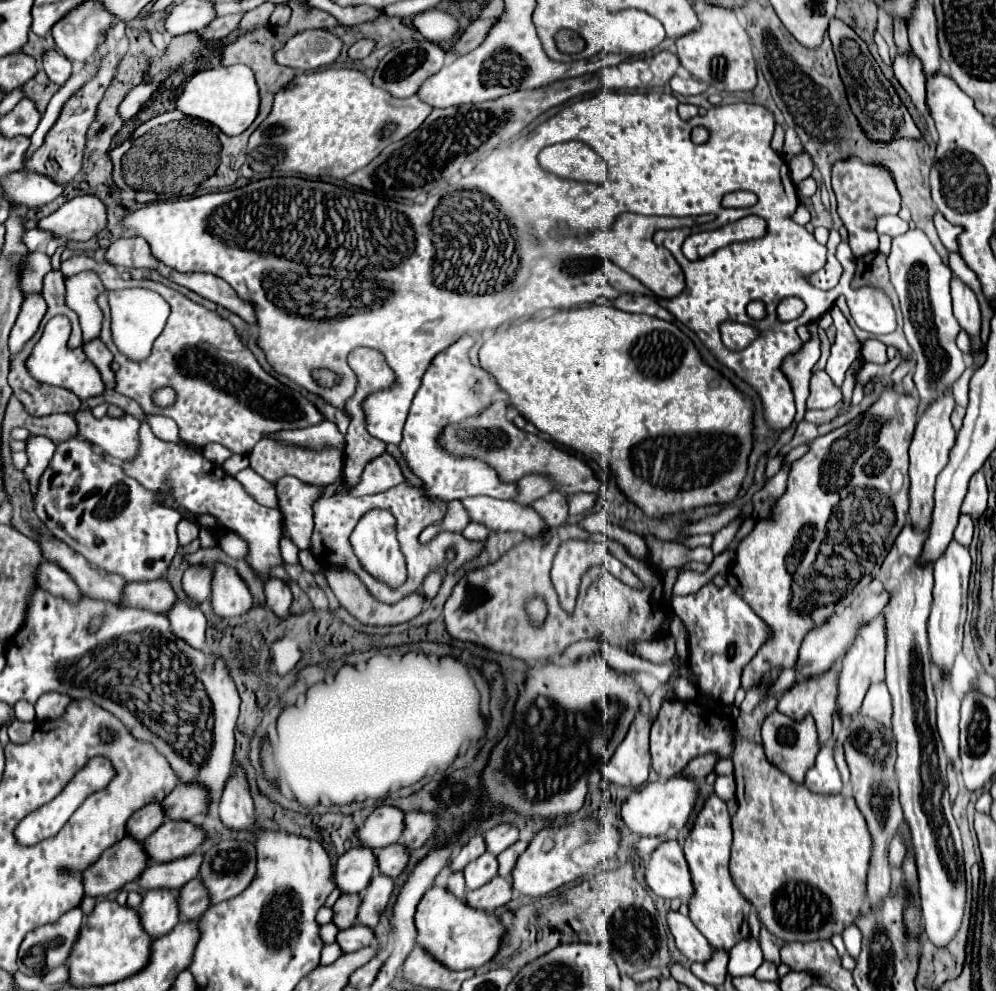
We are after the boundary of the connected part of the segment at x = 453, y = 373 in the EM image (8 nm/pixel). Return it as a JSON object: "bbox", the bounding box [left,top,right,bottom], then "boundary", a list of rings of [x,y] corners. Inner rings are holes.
{"bbox":[399,336,517,500],"boundary":[[[463,336],[457,344],[451,344],[445,352],[433,358],[433,364],[427,368],[421,388],[417,390],[407,424],[405,434],[399,444],[407,464],[411,470],[423,480],[423,488],[443,500],[461,500],[465,496],[493,496],[493,498],[515,498],[517,484],[501,482],[497,472],[483,460],[471,456],[453,456],[445,448],[439,446],[439,436],[445,426],[459,424],[471,416],[477,416],[487,406],[491,406],[493,396],[501,390],[493,376],[483,370],[481,366],[473,366],[469,358],[469,350],[473,348],[475,340],[471,336]],[[469,476],[469,480],[465,480]]]}

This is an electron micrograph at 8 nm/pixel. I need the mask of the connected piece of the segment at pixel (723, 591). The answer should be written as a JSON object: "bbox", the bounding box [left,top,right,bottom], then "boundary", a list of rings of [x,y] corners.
{"bbox":[671,582,767,704],"boundary":[[[713,582],[705,584],[695,594],[675,596],[671,606],[687,626],[693,626],[689,666],[695,672],[695,686],[723,704],[733,704],[735,692],[741,686],[743,668],[765,642],[767,624],[733,592],[733,588],[719,588]]]}

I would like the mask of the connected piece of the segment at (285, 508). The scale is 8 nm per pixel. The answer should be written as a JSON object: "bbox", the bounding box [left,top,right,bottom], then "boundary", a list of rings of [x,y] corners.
{"bbox":[275,476,323,548],"boundary":[[[284,476],[275,482],[279,508],[285,516],[285,530],[297,548],[309,548],[313,532],[313,502],[321,498],[323,486],[311,486],[294,476]]]}

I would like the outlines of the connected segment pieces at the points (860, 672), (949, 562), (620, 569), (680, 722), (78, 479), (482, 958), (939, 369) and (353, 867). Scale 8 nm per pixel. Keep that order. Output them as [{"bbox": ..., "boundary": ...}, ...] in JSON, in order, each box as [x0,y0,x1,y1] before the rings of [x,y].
[{"bbox":[837,616,887,716],"boundary":[[[877,616],[865,628],[861,628],[859,636],[855,638],[853,646],[847,650],[847,654],[843,658],[841,674],[839,674],[839,700],[837,700],[837,704],[839,704],[837,708],[839,708],[841,716],[855,716],[857,710],[861,708],[867,688],[873,682],[885,680],[885,650],[887,650],[885,618]]]},{"bbox":[927,540,971,674],"boundary":[[[955,540],[949,544],[945,554],[933,564],[935,588],[933,588],[933,606],[931,606],[927,632],[929,632],[929,644],[931,644],[931,662],[943,674],[947,674],[947,672],[951,674],[953,660],[955,660],[957,652],[961,650],[963,624],[965,624],[965,616],[967,616],[967,582],[969,582],[969,572],[971,572],[969,550],[965,550]]]},{"bbox":[550,540,637,612],"boundary":[[[567,540],[567,542],[563,542],[563,544],[559,546],[559,552],[555,555],[550,573],[554,588],[557,590],[557,594],[559,594],[561,606],[563,606],[567,612],[573,612],[573,608],[575,608],[575,598],[577,598],[577,592],[579,592],[581,576],[583,576],[589,568],[598,565],[604,565],[605,568],[616,578],[619,578],[621,582],[625,582],[625,584],[629,584],[629,586],[637,586],[637,576],[633,576],[633,572],[631,572],[629,568],[625,568],[611,552],[607,552],[607,546],[605,546],[603,542],[593,542],[593,540]]]},{"bbox":[651,700,733,780],"boundary":[[[665,700],[661,704],[659,716],[651,726],[651,758],[653,770],[661,780],[667,780],[673,774],[679,774],[687,768],[689,760],[705,752],[721,752],[727,758],[733,752],[733,720],[719,716],[705,706],[685,700]]]},{"bbox":[35,436,181,582],"boundary":[[[71,436],[57,444],[55,456],[51,458],[37,484],[35,512],[47,524],[47,528],[77,554],[85,556],[91,564],[107,572],[121,574],[129,582],[163,578],[179,548],[175,528],[181,520],[181,514],[159,504],[151,490],[127,476],[123,468],[113,460],[105,460],[105,456],[89,440],[79,436]]]},{"bbox":[415,886,509,970],"boundary":[[[433,886],[425,892],[417,906],[415,914],[417,924],[417,940],[419,944],[433,954],[433,958],[441,960],[451,970],[467,970],[479,968],[489,962],[501,948],[501,936],[509,930],[507,926],[493,914],[485,910],[471,908],[465,900],[459,900],[445,886]]]},{"bbox":[887,228,965,418],"boundary":[[[909,228],[905,234],[893,238],[893,248],[887,258],[891,282],[899,294],[901,312],[905,320],[905,336],[909,346],[913,348],[913,356],[917,362],[915,368],[915,386],[919,392],[919,412],[917,418],[941,396],[945,396],[953,382],[961,378],[965,366],[965,356],[957,348],[955,338],[961,330],[957,318],[951,312],[951,294],[949,280],[951,270],[943,264],[941,256],[929,242],[927,234],[919,228]]]},{"bbox":[335,848,377,894],"boundary":[[[351,848],[335,864],[335,884],[341,892],[361,894],[371,884],[373,872],[377,870],[377,854],[373,848]]]}]

